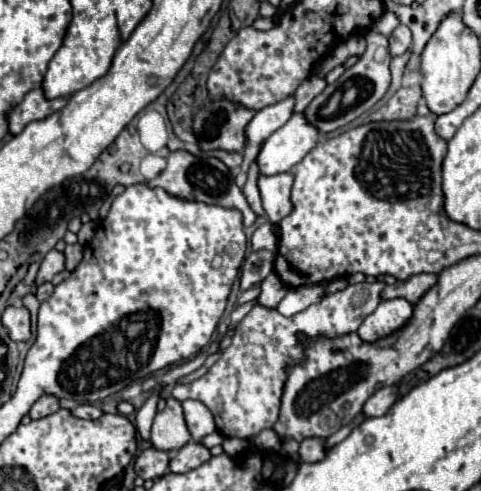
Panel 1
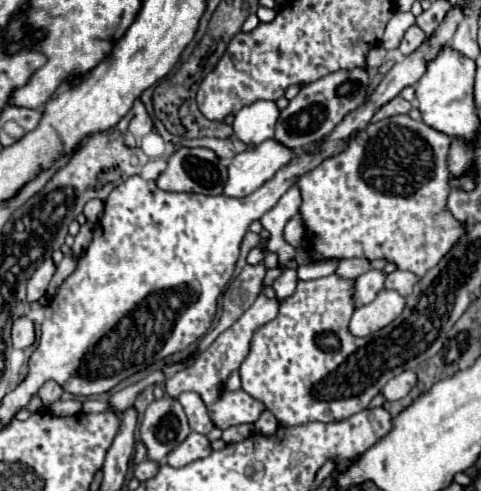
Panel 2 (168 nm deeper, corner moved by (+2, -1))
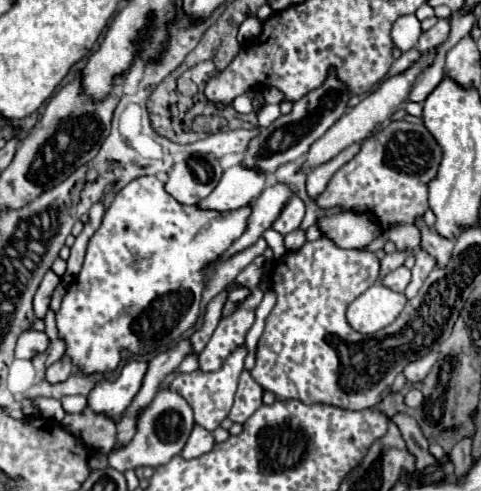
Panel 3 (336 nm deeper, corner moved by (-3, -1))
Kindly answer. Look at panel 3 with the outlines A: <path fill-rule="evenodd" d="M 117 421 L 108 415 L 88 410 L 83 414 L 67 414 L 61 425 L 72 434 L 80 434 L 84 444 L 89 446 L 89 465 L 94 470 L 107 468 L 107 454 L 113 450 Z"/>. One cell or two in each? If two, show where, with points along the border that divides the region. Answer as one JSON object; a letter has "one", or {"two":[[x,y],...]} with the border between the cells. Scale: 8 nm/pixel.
{"A":"one"}

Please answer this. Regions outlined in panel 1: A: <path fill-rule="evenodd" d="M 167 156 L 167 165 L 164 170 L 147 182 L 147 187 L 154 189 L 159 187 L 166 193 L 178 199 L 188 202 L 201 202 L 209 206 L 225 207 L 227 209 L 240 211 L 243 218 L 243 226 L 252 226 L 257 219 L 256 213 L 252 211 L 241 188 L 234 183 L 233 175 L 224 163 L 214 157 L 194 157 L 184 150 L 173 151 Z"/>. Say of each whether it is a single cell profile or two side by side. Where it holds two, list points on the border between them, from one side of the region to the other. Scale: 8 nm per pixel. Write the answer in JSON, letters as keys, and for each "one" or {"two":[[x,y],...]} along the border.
{"A":"one"}

